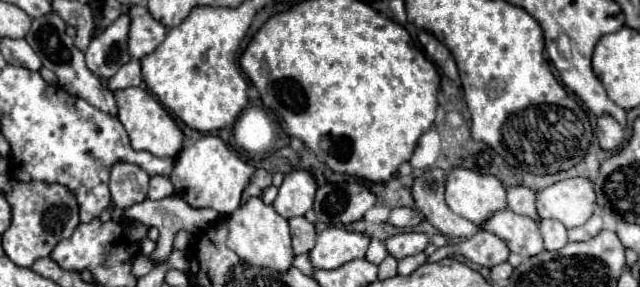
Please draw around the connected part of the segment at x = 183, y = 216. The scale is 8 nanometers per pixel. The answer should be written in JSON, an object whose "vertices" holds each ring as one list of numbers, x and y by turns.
{"vertices":[[170,196,170,198,162,198,162,200,150,200,150,198,146,198,146,200,142,200,142,202,136,202,136,204,128,206,128,208,124,208,124,216,126,216,126,218,132,218,132,220,140,220,142,224,148,224,148,226,156,226,156,228,160,230,158,248,156,248,150,256,152,256,152,260,156,260,156,262,164,262,164,260,170,256,170,252,172,252,172,242,174,242,174,238,176,238,176,234,178,234,180,230,190,232,190,234,200,232,200,230,204,230,210,222,214,222,220,214,218,214,216,210,210,210,210,208,204,208,204,210,192,208,192,206,186,204,180,196]]}

